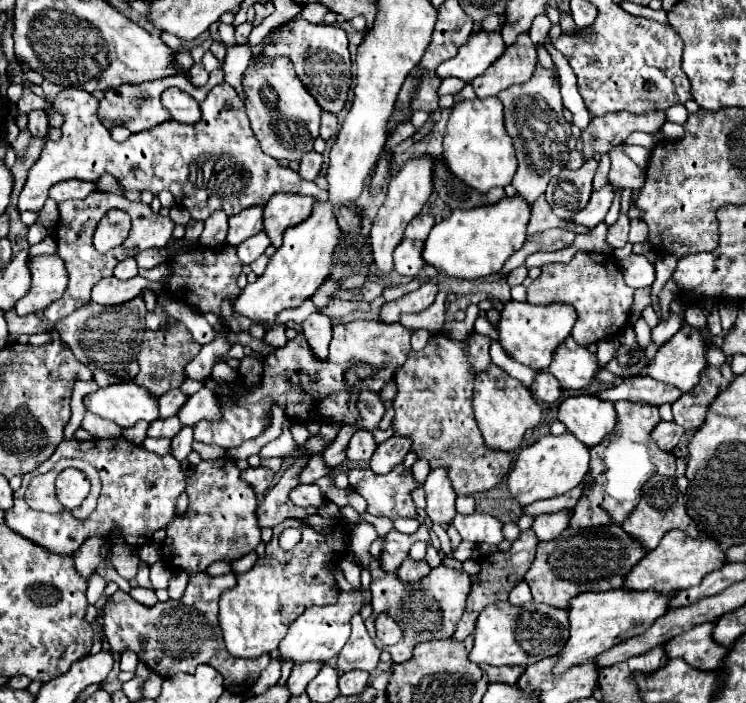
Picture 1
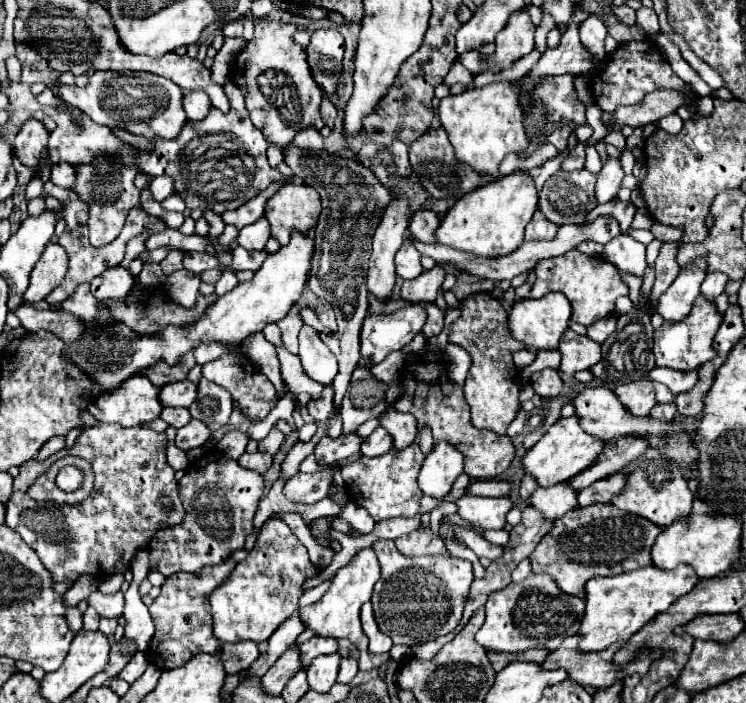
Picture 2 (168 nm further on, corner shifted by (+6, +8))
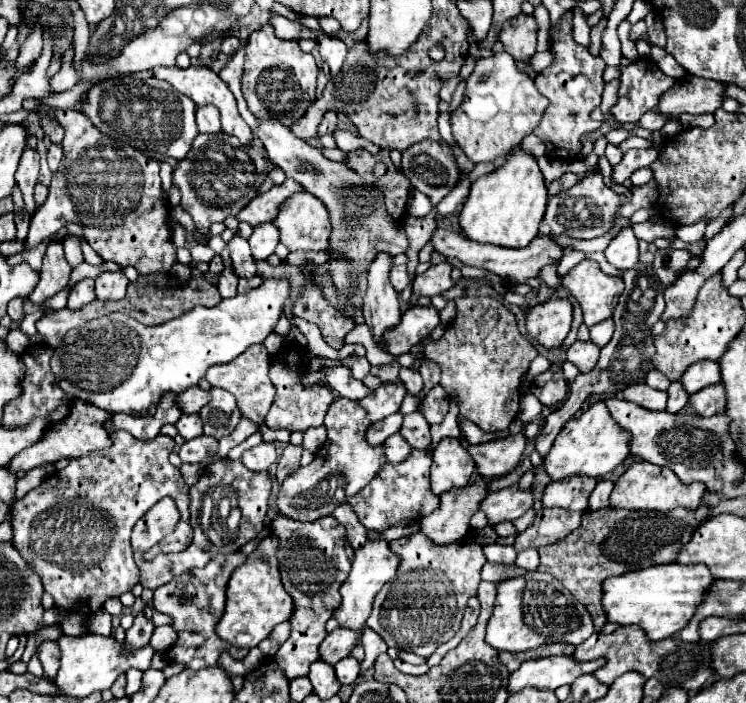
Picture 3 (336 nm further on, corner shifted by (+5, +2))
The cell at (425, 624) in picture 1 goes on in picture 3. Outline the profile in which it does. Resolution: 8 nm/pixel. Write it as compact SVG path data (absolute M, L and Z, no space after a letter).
M415 532L393 540L391 550L401 558L399 570L377 594L365 624L377 632L387 646L427 658L439 644L447 642L459 630L463 606L477 594L481 568L487 558L483 554L483 546L471 536L451 544L435 544L423 532Z

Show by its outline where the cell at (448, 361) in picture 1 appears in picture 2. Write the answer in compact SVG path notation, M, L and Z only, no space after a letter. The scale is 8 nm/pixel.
M442 360L408 362L402 372L404 392L392 404L392 408L402 414L412 414L416 418L418 430L428 426L432 430L434 442L446 440L456 450L460 450L464 454L464 474L468 474L472 480L492 480L504 474L514 460L514 446L508 436L498 436L492 430L478 430L472 426L470 408L464 400L462 386L450 380L448 374L450 372Z

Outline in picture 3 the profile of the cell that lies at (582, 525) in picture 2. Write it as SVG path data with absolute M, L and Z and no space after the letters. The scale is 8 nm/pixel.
M699 506L695 512L689 508L675 508L669 512L655 510L587 510L579 530L563 538L561 542L547 544L539 550L541 564L539 572L549 572L571 594L587 608L593 616L593 624L601 630L607 624L607 614L601 604L603 580L615 574L625 574L631 570L641 570L653 564L675 562L681 548L691 540L697 526L701 526L711 516L709 506Z

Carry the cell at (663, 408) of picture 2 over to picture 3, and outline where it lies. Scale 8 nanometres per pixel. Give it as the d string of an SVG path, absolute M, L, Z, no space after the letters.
M677 380L677 382L671 382L671 386L669 386L669 390L667 390L667 394L669 394L669 400L667 400L667 412L679 412L685 404L687 404L687 400L689 400L689 394L685 392L685 388L683 388L683 384Z

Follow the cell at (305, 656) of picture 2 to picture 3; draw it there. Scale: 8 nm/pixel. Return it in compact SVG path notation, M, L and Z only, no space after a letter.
M335 628L331 634L327 634L327 638L319 648L321 660L329 664L337 664L341 658L349 656L355 646L359 646L361 636L363 636L363 630L355 632L351 628Z

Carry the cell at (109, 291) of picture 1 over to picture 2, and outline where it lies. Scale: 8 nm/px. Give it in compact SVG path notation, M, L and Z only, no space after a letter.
M114 266L108 268L102 276L94 278L90 282L90 290L98 300L108 300L108 298L124 298L134 286L134 278L132 274L122 268L122 266Z

